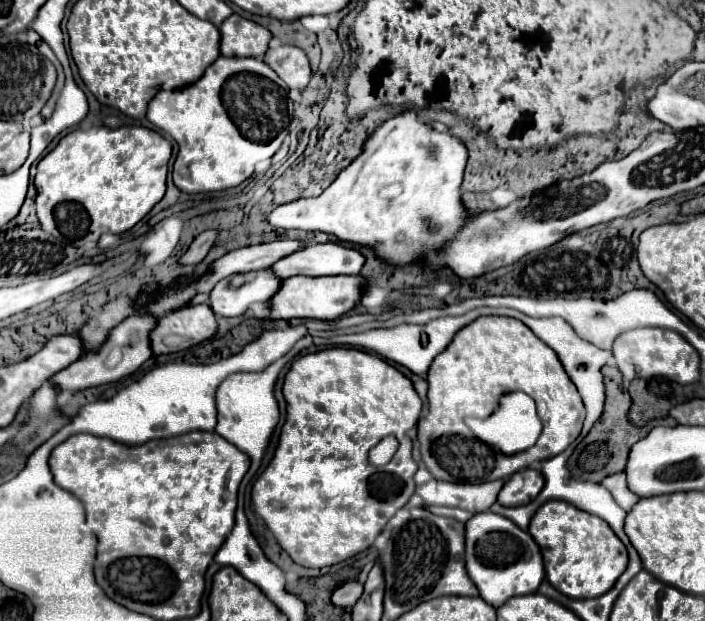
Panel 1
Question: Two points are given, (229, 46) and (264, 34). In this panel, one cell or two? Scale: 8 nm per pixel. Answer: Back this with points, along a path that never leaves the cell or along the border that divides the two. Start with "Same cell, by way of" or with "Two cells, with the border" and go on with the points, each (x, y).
Same cell, by way of (253, 42)

